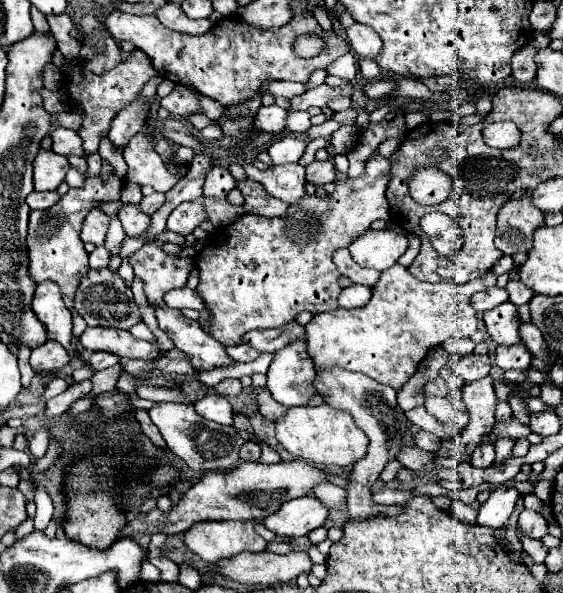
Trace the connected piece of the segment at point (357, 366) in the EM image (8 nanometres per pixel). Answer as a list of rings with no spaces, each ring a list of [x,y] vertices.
[[[395,264],[381,272],[367,306],[355,310],[337,308],[333,312],[317,314],[305,326],[307,352],[317,368],[339,366],[361,372],[399,392],[433,346],[443,344],[447,338],[469,338],[475,334],[479,320],[471,306],[471,296],[493,284],[495,274],[491,270],[479,280],[453,286],[419,282],[411,276],[407,266]]]

